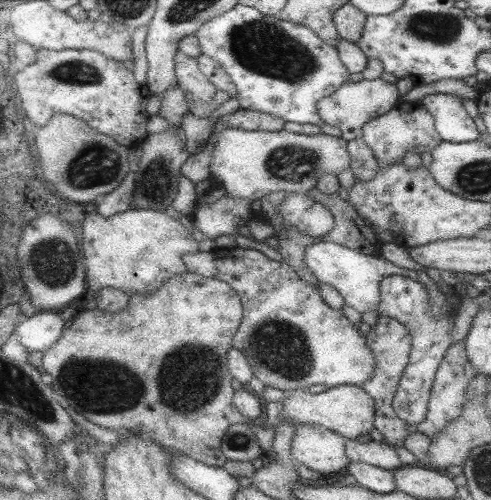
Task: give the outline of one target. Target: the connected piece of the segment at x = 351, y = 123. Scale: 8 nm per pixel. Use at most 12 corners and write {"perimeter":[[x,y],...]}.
{"perimeter":[[381,78],[349,81],[318,103],[350,141],[401,101]]}

